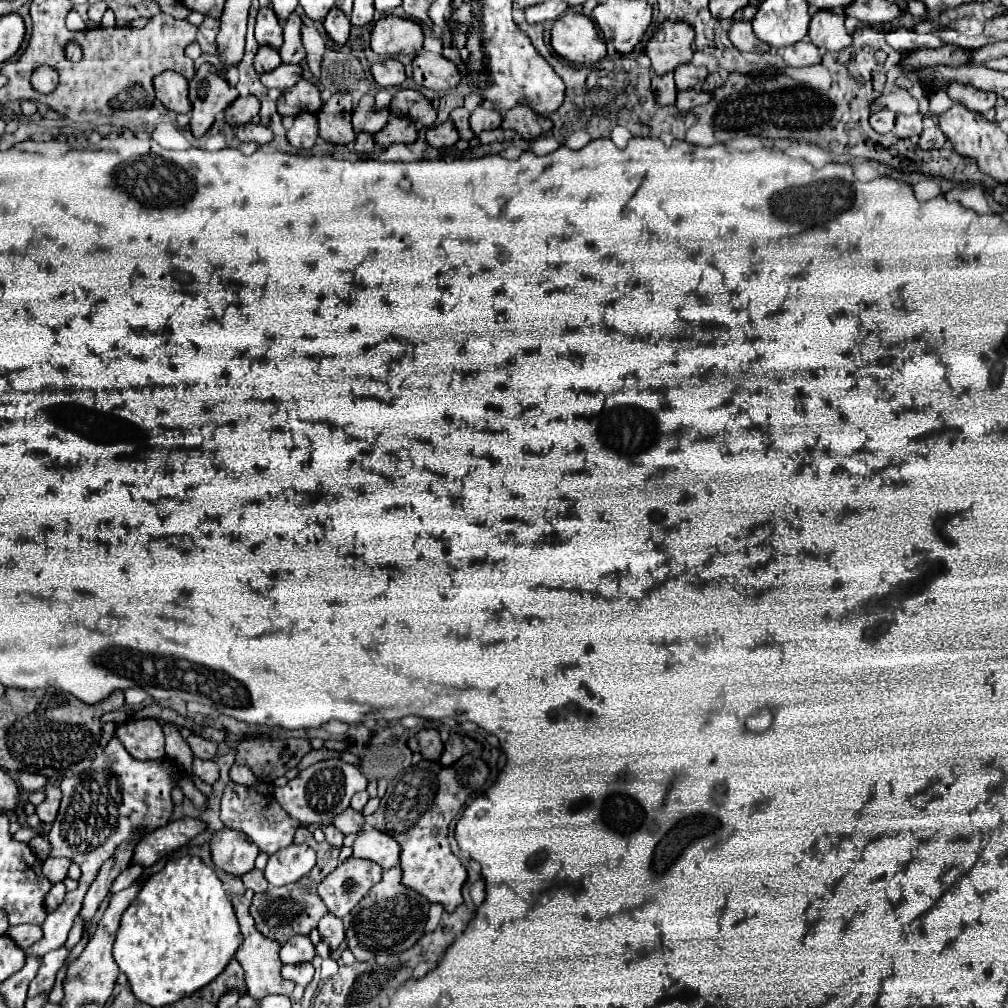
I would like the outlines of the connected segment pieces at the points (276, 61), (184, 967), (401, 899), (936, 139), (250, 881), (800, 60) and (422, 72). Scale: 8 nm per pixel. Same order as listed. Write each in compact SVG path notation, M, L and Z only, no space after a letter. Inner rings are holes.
M268 45L260 47L258 53L256 53L256 57L254 57L254 69L256 69L256 73L260 73L260 75L276 69L280 63L282 63L282 61L280 61L278 49L272 49L272 47L268 47Z
M184 855L170 859L162 871L144 881L136 899L122 915L112 955L120 971L126 973L134 995L142 1003L160 1007L176 1003L178 999L182 999L182 995L190 995L216 979L234 957L240 943L242 933L236 923L232 901L228 899L222 881L214 873L214 869L202 863L200 857Z
M392 867L384 871L382 879L370 889L366 897L372 901L360 901L350 911L352 921L350 921L350 927L346 929L346 945L358 961L366 961L380 953L390 953L390 955L402 953L410 949L424 935L430 903L416 891L404 887L400 883L400 877L402 877L400 867Z
M940 127L924 129L920 135L920 147L922 149L940 149L946 143L946 135L940 131Z
M258 869L248 871L248 873L242 877L242 881L244 881L244 887L246 887L246 889L252 889L254 893L264 893L266 887L268 887L268 881L266 881L264 873L258 871Z
M800 41L800 43L790 45L790 47L780 47L778 55L790 67L808 67L808 65L816 65L822 61L818 47L812 45L810 41Z
M420 51L412 59L412 67L414 67L414 81L432 91L452 89L460 81L460 73L458 73L456 65L436 53Z

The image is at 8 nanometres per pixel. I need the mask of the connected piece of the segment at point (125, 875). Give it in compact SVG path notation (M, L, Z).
M132 863L130 867L126 867L126 869L116 877L116 881L114 881L112 887L110 887L110 893L118 893L118 891L130 887L130 885L140 877L140 875L142 875L142 865Z

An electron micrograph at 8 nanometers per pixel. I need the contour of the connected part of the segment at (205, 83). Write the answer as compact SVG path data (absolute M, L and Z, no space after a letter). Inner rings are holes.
M204 63L196 71L194 79L190 81L190 101L192 101L190 131L192 135L202 137L216 121L216 113L224 111L236 97L238 97L238 91L226 81L224 73Z

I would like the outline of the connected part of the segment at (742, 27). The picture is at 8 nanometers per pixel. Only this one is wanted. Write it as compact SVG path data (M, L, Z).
M734 21L732 29L730 29L730 41L740 51L758 51L758 53L770 51L770 47L766 43L760 43L760 39L756 39L750 21Z

